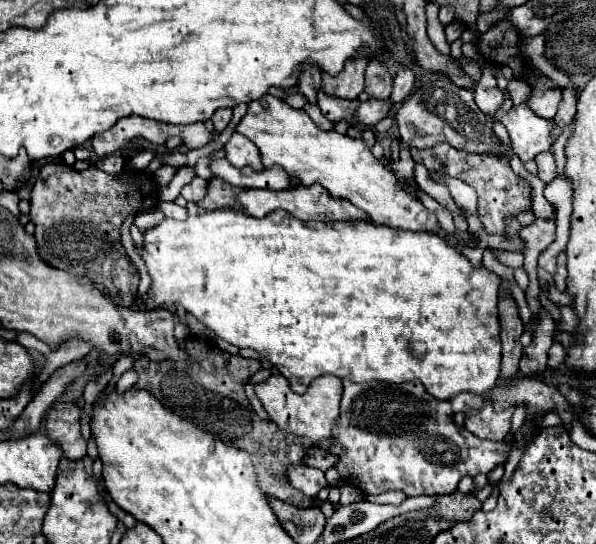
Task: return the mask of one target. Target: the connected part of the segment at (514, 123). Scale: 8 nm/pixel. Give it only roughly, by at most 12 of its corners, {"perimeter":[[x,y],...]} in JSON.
{"perimeter":[[527,105],[513,107],[501,123],[521,161],[549,151],[553,121]]}

